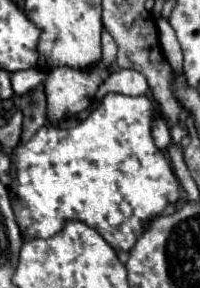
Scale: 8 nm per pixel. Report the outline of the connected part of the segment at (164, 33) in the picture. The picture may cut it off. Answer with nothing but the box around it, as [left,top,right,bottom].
[157,18,183,72]

